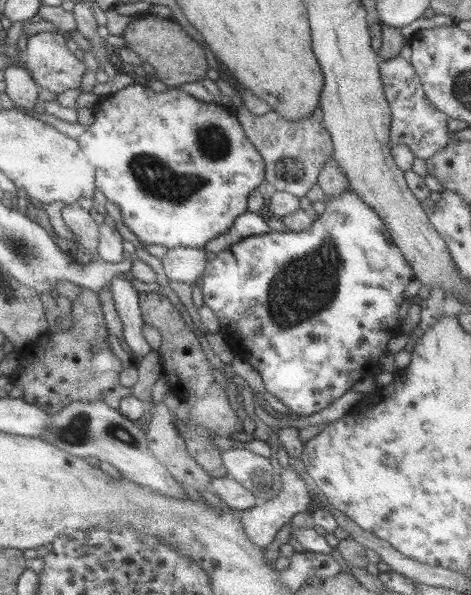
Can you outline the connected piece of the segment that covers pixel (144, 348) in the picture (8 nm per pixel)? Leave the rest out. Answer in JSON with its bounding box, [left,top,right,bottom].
[109,274,151,367]

